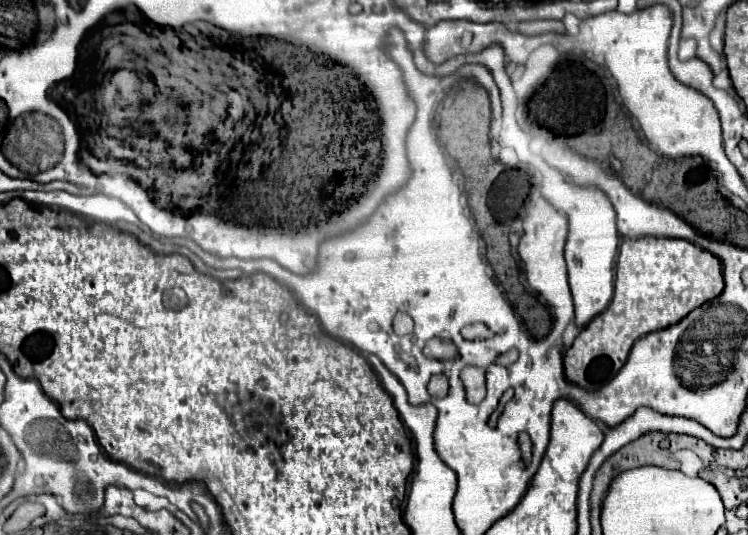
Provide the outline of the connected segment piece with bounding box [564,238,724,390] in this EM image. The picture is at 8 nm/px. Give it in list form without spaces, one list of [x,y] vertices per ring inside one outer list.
[[[672,238],[624,240],[618,254],[614,298],[602,314],[580,330],[574,344],[566,350],[566,380],[584,390],[606,386],[620,372],[638,338],[678,324],[694,308],[720,296],[722,290],[722,266],[710,252],[686,240]]]

